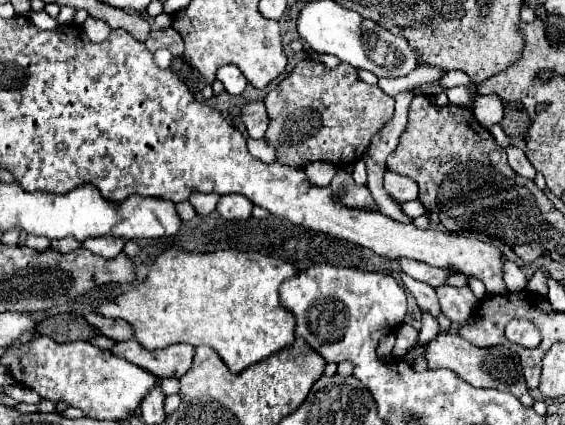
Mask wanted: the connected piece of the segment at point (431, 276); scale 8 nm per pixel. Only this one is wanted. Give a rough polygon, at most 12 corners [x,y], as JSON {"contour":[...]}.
{"contour":[[399,260],[399,266],[413,280],[433,288],[445,284],[449,272],[429,264]]}

